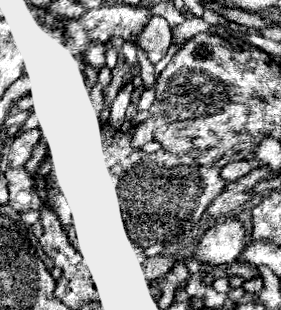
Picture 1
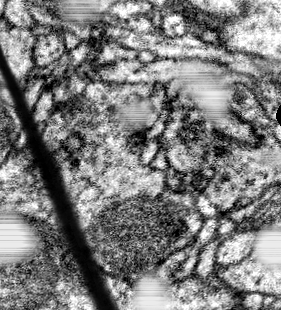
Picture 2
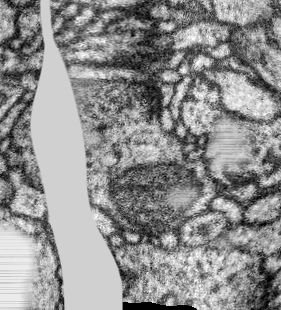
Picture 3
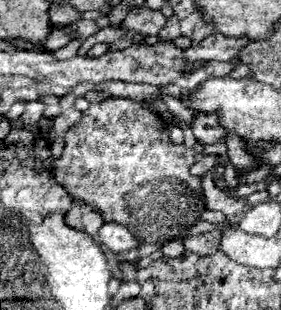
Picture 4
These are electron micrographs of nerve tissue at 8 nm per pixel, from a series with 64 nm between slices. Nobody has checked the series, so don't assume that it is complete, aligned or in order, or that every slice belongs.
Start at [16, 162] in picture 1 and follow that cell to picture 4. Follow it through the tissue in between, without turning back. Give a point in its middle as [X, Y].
[84, 218]

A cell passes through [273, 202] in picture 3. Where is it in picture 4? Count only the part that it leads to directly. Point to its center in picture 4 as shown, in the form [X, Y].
[264, 220]

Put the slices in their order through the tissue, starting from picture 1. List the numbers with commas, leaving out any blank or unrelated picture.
1, 2, 3, 4

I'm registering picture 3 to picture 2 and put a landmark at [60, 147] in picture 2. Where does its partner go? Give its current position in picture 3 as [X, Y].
[86, 113]

